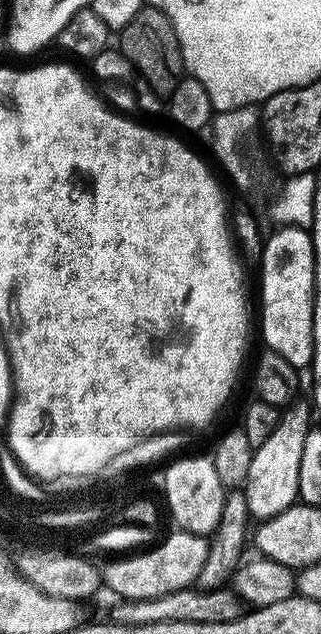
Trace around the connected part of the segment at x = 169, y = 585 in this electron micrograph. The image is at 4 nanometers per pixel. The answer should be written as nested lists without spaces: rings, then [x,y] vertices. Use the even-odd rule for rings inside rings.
[[[176,530],[173,531],[173,536],[168,536],[165,538],[164,541],[161,542],[157,548],[155,546],[149,547],[147,550],[149,552],[144,552],[141,556],[132,556],[129,560],[116,560],[113,564],[108,564],[105,568],[102,568],[102,584],[105,589],[109,588],[112,592],[117,592],[120,595],[120,598],[123,598],[125,601],[131,602],[134,600],[149,600],[150,598],[154,598],[155,596],[164,596],[167,592],[177,592],[179,588],[186,588],[189,587],[199,577],[200,571],[202,570],[202,566],[206,562],[206,554],[208,553],[208,545],[209,541],[205,539],[203,536],[193,536],[192,533],[186,532],[183,530]]]

